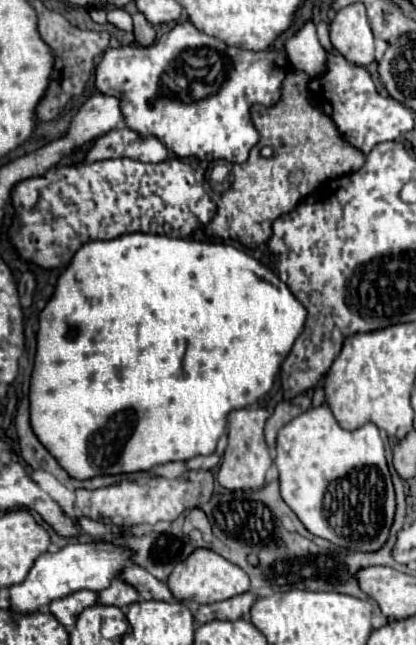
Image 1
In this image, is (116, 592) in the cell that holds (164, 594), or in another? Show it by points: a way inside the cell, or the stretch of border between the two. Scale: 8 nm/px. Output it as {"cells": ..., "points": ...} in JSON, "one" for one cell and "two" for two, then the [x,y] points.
{"cells":"two","points":[[117,577],[120,580],[126,582],[126,584],[133,586],[138,591],[138,594],[140,595],[140,600]]}

